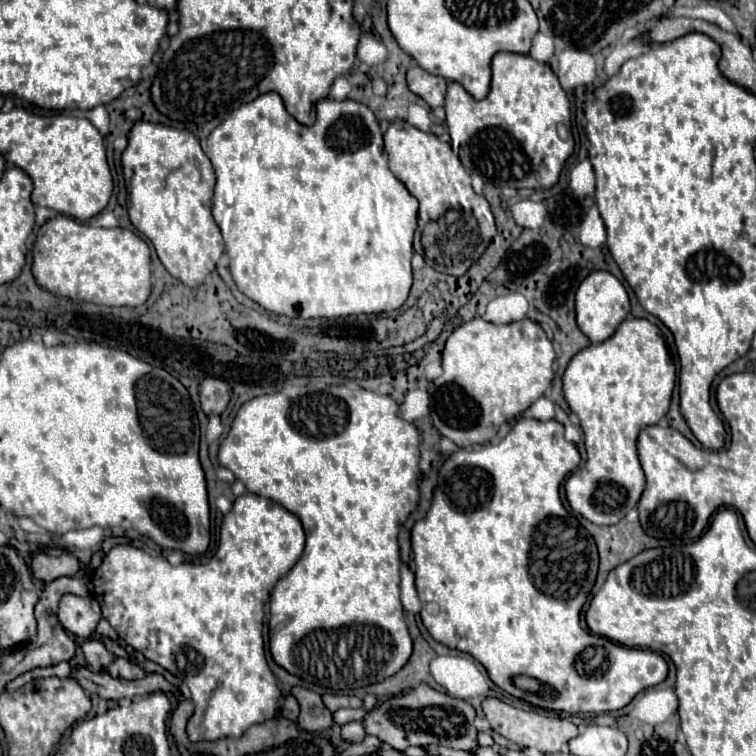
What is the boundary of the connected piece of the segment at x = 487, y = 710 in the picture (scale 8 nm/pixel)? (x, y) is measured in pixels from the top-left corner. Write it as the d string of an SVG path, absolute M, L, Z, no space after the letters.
M486 697L482 701L482 709L484 709L484 715L486 715L490 727L520 747L536 747L544 753L556 753L556 751L560 751L560 747L564 743L568 743L572 737L578 735L578 727L568 719L546 717L546 715L532 713L532 711L522 711L522 709L510 707L494 697Z

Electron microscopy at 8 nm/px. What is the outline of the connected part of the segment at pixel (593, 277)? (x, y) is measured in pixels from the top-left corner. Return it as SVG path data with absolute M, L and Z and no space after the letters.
M592 271L576 291L576 323L582 333L592 341L600 343L612 335L618 323L630 313L630 301L624 285L608 271Z

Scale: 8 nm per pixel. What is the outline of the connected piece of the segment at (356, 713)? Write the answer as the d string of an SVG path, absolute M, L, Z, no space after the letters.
M338 709L334 713L334 721L338 725L346 725L350 721L360 721L366 717L366 709Z

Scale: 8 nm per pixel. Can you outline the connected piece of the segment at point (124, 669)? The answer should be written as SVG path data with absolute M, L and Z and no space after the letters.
M116 657L110 667L108 667L108 673L112 677L122 677L122 679L144 679L146 677L146 671L136 665L136 663L130 663L128 659L122 659L122 657Z

